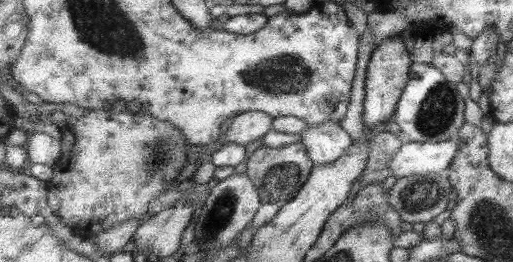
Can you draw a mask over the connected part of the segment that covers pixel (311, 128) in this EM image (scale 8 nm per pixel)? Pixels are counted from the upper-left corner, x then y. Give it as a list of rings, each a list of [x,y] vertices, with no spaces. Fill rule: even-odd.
[[[340,123],[310,124],[301,133],[303,145],[316,166],[338,161],[352,149],[352,139]]]

